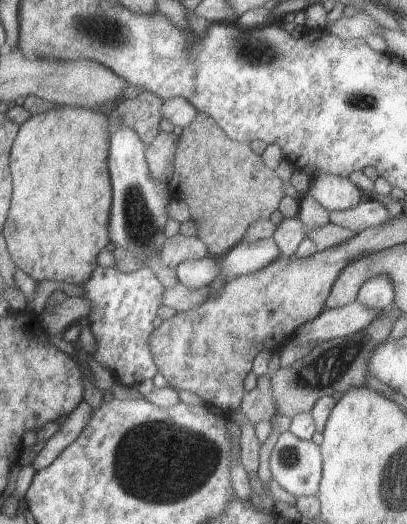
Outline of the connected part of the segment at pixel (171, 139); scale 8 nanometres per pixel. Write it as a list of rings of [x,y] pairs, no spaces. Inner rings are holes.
[[[160,131],[154,141],[147,146],[146,160],[152,176],[167,184],[175,170],[174,158],[177,150],[179,136],[174,131]]]

